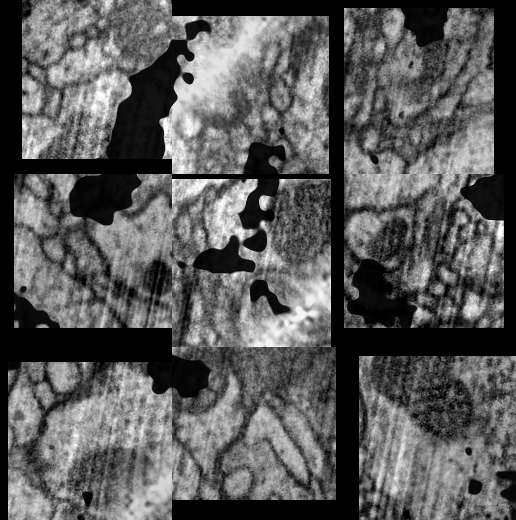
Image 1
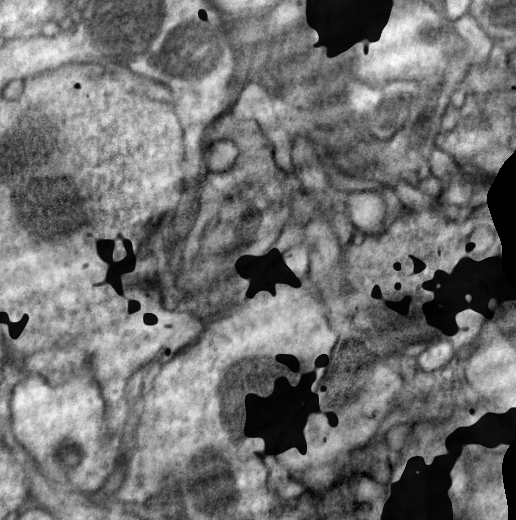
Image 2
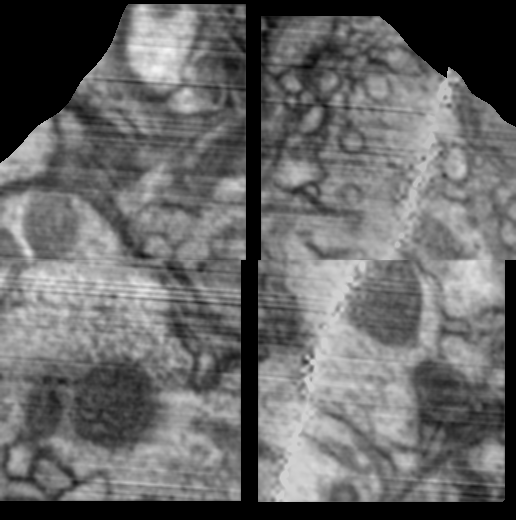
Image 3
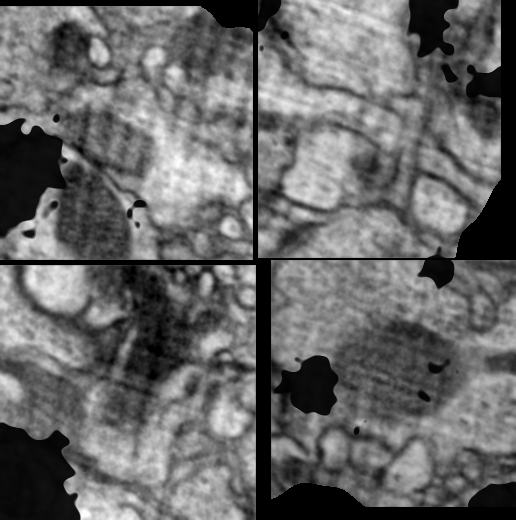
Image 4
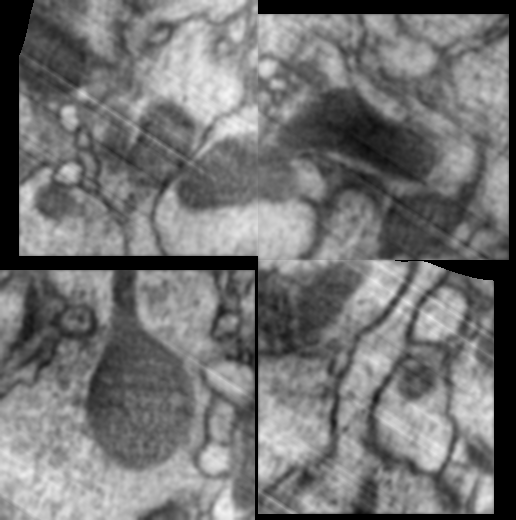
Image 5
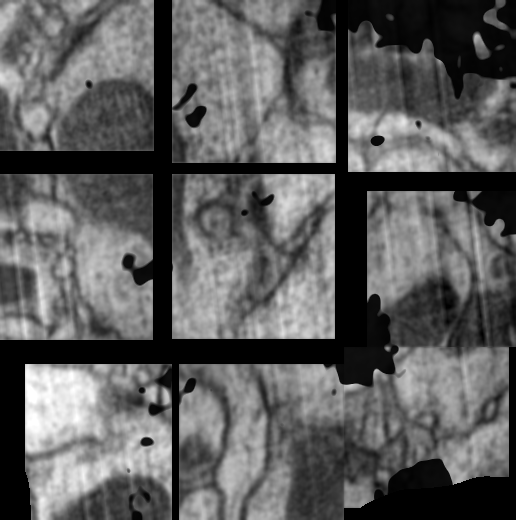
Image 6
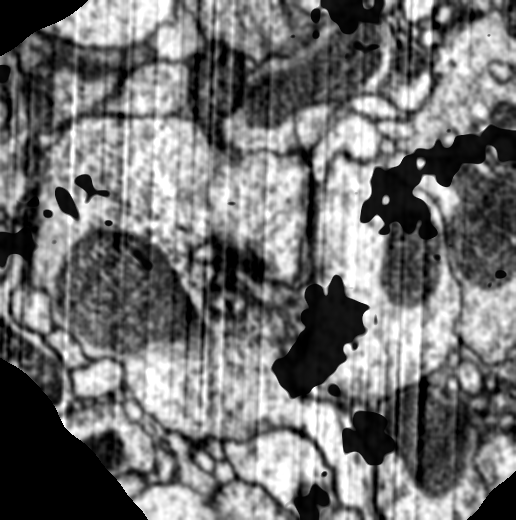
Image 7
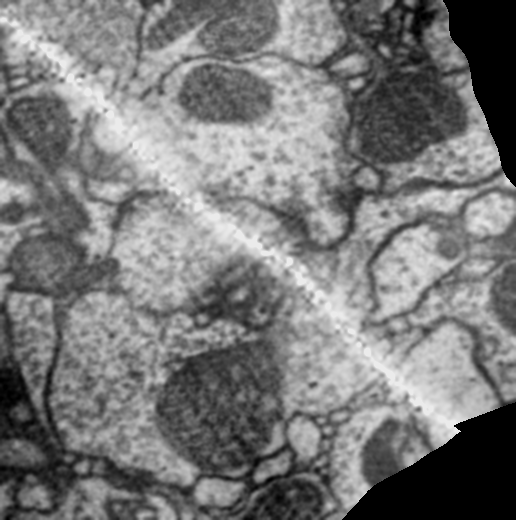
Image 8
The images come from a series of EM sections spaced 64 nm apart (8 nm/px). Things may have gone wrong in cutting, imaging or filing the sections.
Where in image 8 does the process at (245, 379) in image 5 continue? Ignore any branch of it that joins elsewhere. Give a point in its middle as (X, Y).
(304, 436)

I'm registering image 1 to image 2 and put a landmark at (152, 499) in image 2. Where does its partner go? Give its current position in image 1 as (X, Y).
(222, 339)

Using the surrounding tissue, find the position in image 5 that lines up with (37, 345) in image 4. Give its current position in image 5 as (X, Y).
(351, 250)

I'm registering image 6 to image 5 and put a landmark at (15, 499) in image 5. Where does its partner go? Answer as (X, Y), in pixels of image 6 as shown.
(218, 27)

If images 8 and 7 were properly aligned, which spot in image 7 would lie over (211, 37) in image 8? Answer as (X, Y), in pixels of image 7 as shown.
(466, 226)

